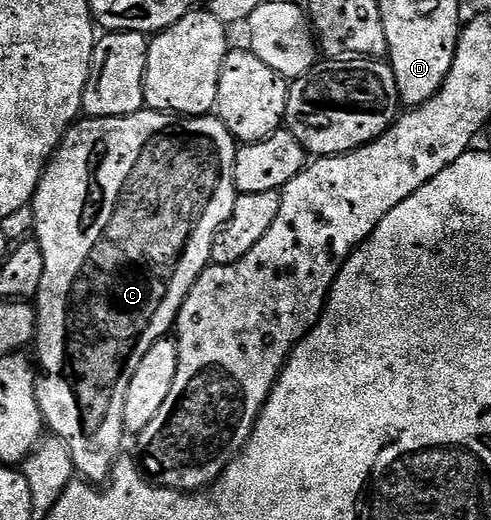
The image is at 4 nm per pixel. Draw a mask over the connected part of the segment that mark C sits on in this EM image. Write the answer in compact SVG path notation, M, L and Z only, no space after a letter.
M144 110L128 116L97 116L80 119L67 129L63 140L55 149L54 156L47 161L47 169L39 179L33 201L33 209L35 208L33 236L39 241L41 254L45 258L45 270L37 297L38 329L33 341L33 349L35 348L36 354L39 355L38 367L41 369L35 389L44 425L54 435L60 436L65 446L69 446L76 473L84 481L96 486L110 481L111 471L116 460L120 459L122 452L119 451L122 450L123 439L125 439L123 415L125 414L125 390L129 390L129 381L137 371L141 358L145 358L149 346L153 346L153 342L164 339L176 327L176 320L186 296L194 286L195 280L211 264L215 235L223 229L223 225L233 214L235 205L237 193L233 166L236 151L237 141L218 115L176 116L170 112Z

